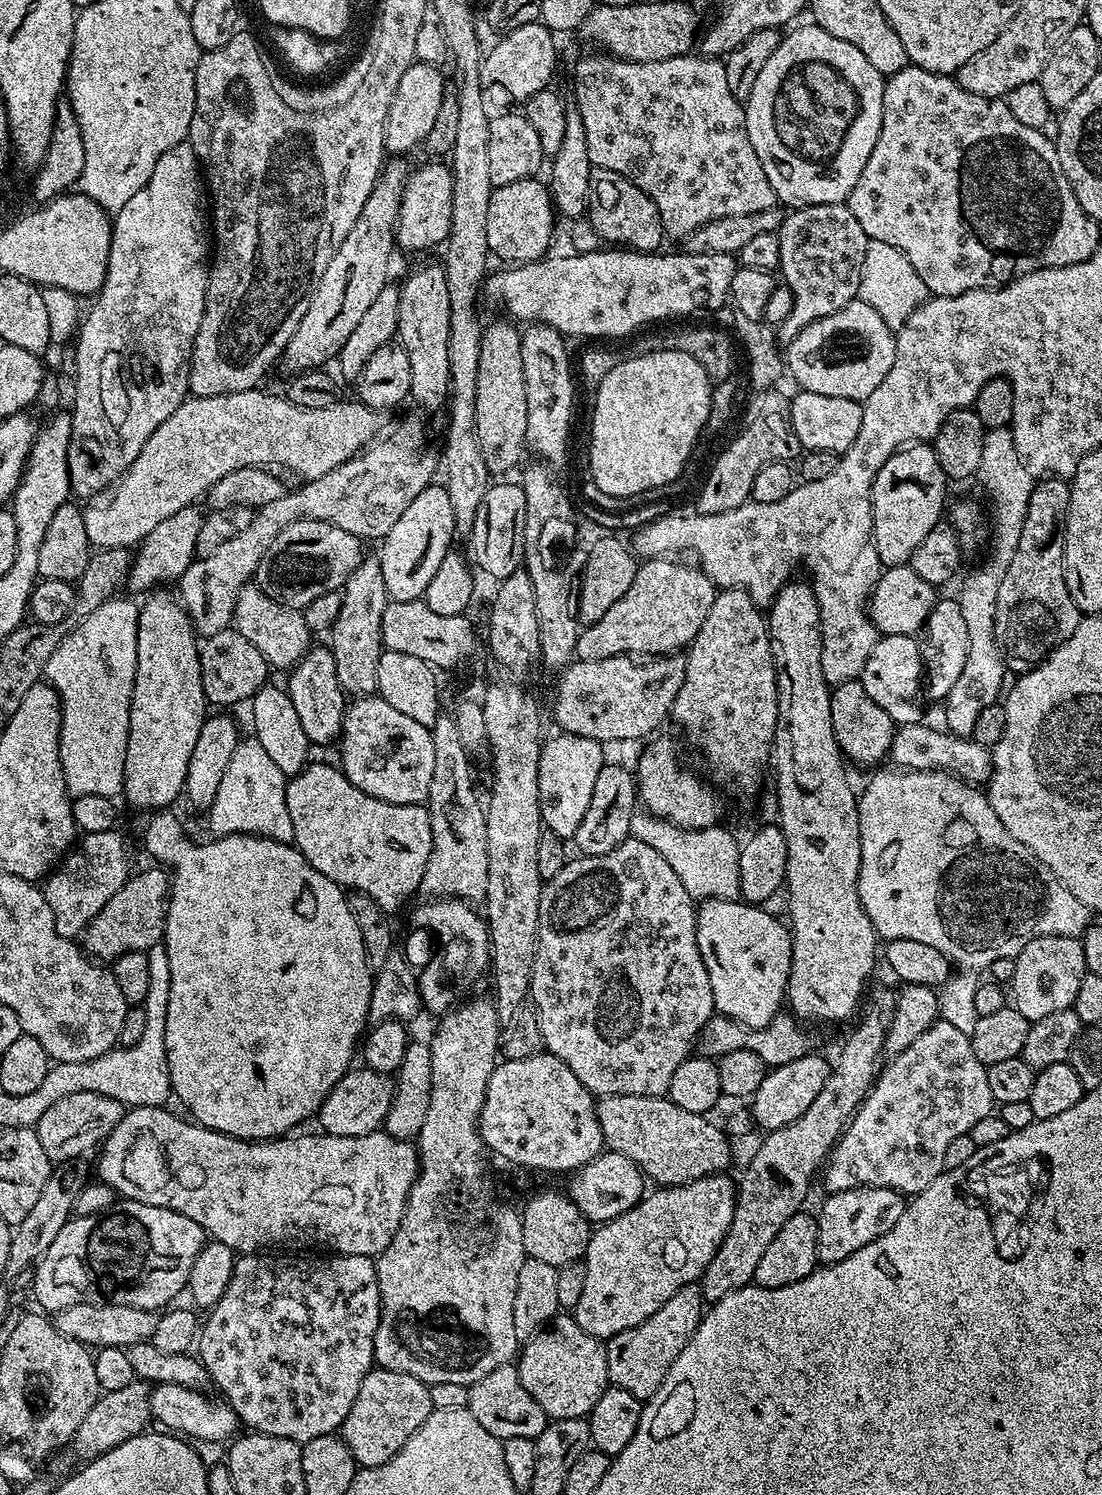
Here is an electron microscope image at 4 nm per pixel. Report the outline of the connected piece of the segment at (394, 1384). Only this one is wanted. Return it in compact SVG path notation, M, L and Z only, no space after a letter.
M376 1366L358 1386L358 1398L354 1398L354 1406L350 1406L342 1425L342 1438L360 1468L377 1468L406 1446L410 1434L426 1422L432 1409L429 1385L410 1374Z

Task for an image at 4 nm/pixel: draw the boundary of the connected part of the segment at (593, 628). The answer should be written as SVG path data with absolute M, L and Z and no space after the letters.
M668 558L645 559L645 564L643 561L636 569L630 590L626 590L598 622L587 625L577 635L576 660L601 660L625 654L664 654L691 645L702 622L706 622L706 614L710 614L718 588L699 567L691 568L688 564L664 559Z

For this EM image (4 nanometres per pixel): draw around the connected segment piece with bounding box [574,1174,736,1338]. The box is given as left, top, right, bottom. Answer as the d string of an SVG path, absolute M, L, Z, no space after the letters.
M717 1174L704 1176L701 1180L692 1180L688 1184L657 1187L655 1189L657 1192L649 1191L633 1208L626 1210L621 1216L616 1216L612 1220L603 1221L593 1231L592 1237L588 1240L588 1250L582 1257L582 1263L586 1270L586 1286L582 1286L582 1298L578 1298L574 1309L574 1319L578 1322L578 1326L582 1326L582 1330L586 1330L586 1334L597 1338L607 1338L622 1330L630 1330L630 1326L638 1326L638 1322L646 1322L646 1318L650 1318L650 1314L654 1314L654 1310L661 1308L679 1288L699 1281L706 1270L706 1266L714 1258L716 1251L719 1250L721 1242L726 1238L732 1215L736 1209L733 1185L731 1188L724 1179L723 1175Z

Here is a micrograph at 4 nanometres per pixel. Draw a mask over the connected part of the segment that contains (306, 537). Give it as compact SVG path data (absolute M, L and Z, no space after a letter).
M309 518L295 520L278 534L278 538L274 538L274 542L270 542L270 550L266 550L258 566L254 583L262 590L262 594L266 594L266 598L272 598L287 608L303 610L310 606L310 602L314 602L314 598L322 598L322 594L343 589L356 569L361 567L363 560L360 559L364 552L360 548L352 549L352 544L353 536L330 522Z

